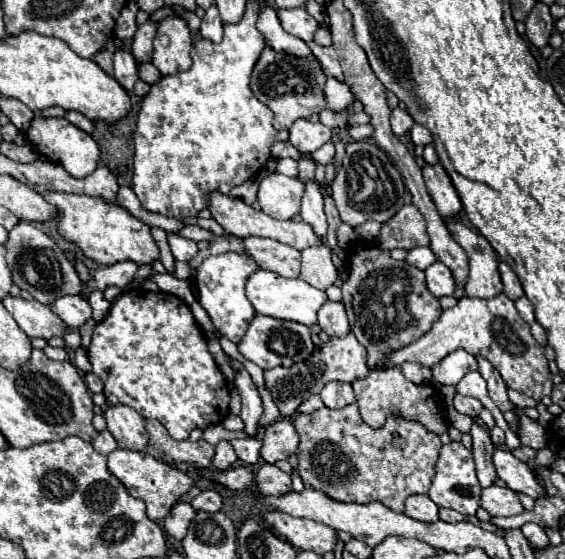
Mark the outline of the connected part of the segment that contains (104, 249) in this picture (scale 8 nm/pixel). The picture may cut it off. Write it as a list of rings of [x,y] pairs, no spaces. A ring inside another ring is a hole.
[[[44,193],[44,199],[58,211],[58,233],[98,265],[112,265],[118,261],[136,261],[144,265],[158,259],[158,247],[150,235],[150,227],[130,215],[124,207],[72,193]]]

